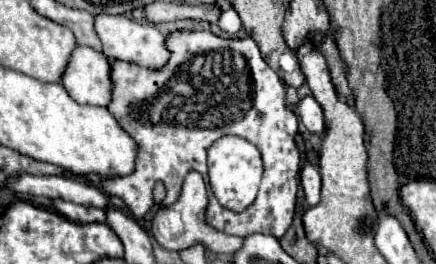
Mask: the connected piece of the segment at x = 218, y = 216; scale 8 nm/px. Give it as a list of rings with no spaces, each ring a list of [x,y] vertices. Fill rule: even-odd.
[[[174,30],[166,36],[166,46],[170,58],[162,68],[156,70],[136,66],[134,62],[120,62],[118,58],[108,58],[114,84],[108,112],[136,142],[136,164],[134,172],[126,176],[104,178],[100,174],[88,174],[82,178],[90,180],[102,192],[122,198],[132,214],[142,218],[154,204],[152,190],[156,182],[164,182],[166,186],[162,206],[172,206],[180,198],[184,176],[190,170],[198,170],[204,176],[208,190],[208,226],[242,238],[256,232],[280,238],[294,218],[300,176],[300,152],[294,142],[294,136],[298,134],[298,116],[286,104],[286,86],[282,88],[282,80],[266,64],[258,44],[250,36],[222,38],[210,30]],[[182,72],[190,74],[188,84],[192,88],[192,96],[188,96],[188,100],[170,100],[170,80],[174,78],[178,82]],[[140,104],[150,104],[150,110],[142,110],[140,114]],[[224,134],[236,134],[250,140],[258,146],[264,160],[260,192],[252,206],[248,206],[244,212],[234,212],[220,206],[209,185],[206,150]]]

